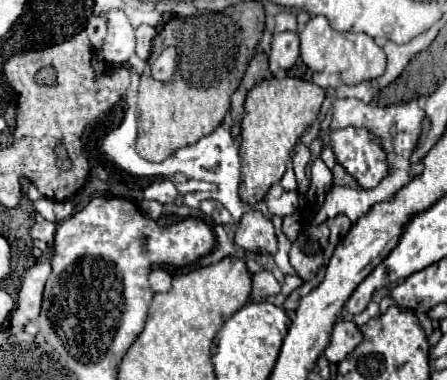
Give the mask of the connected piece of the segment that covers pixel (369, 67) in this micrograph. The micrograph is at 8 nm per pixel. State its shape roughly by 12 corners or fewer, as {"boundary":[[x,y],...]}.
{"boundary":[[324,16],[300,32],[314,72],[344,84],[376,80],[386,54],[366,34],[336,32]]}

